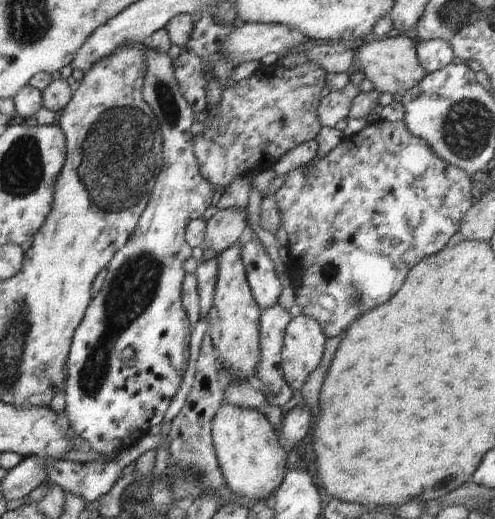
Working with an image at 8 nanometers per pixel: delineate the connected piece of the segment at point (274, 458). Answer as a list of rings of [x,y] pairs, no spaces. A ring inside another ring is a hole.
[[[224,402],[211,422],[211,437],[228,488],[236,496],[270,503],[288,471],[288,452],[281,447],[268,419],[257,410],[241,409]]]

